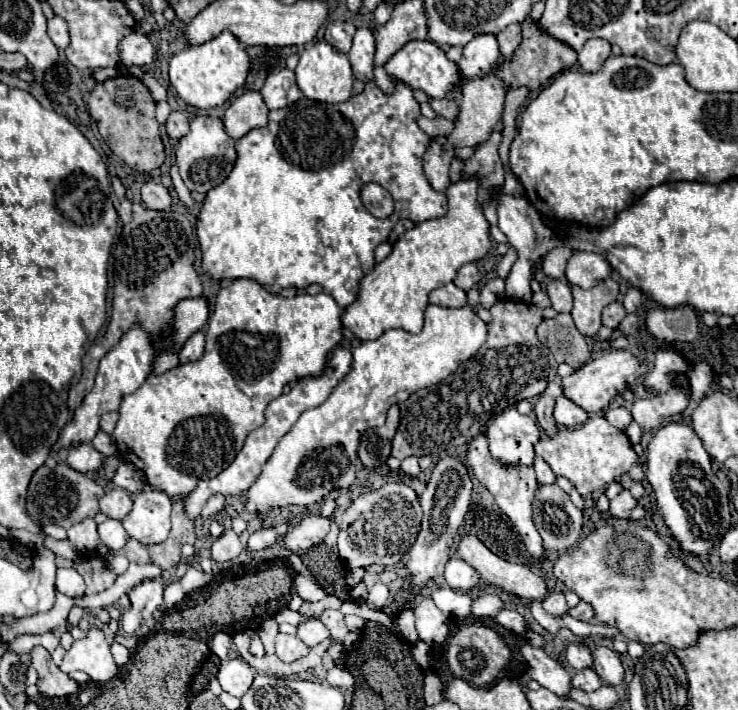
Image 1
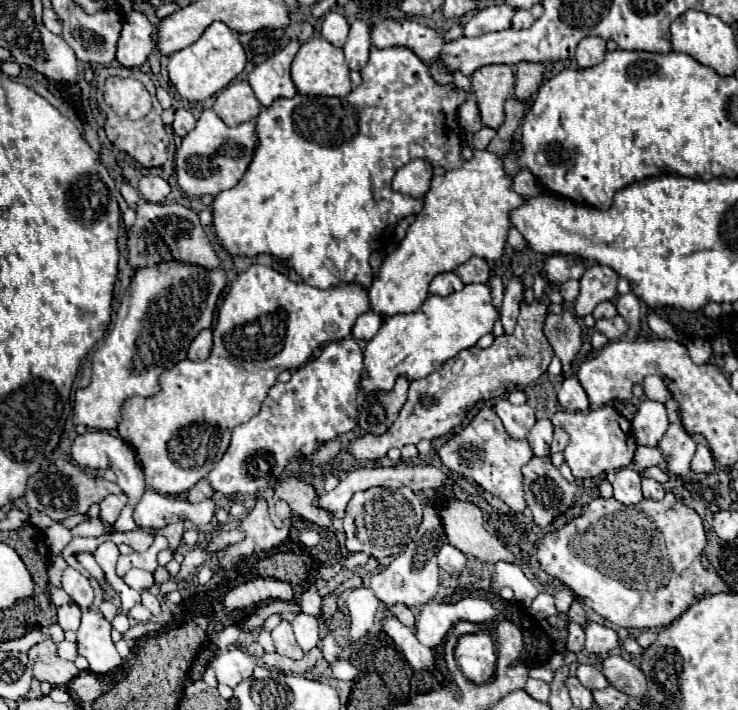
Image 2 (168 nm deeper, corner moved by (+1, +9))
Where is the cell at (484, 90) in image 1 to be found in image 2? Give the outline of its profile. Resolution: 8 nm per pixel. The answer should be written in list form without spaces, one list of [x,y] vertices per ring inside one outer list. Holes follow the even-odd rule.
[[[484,65],[472,73],[472,91],[480,107],[482,123],[498,129],[504,123],[504,103],[514,93],[514,69],[510,65]]]

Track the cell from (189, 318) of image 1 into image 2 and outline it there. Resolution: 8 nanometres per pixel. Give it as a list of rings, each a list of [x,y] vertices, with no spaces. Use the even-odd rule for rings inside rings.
[[[160,261],[158,265],[152,267],[142,267],[134,273],[130,287],[122,295],[120,309],[116,313],[116,323],[112,331],[108,333],[104,345],[96,349],[92,357],[92,383],[86,389],[76,391],[74,399],[74,425],[86,425],[90,429],[102,429],[102,431],[112,431],[118,427],[122,415],[120,409],[124,401],[128,401],[134,395],[140,397],[150,397],[160,393],[160,383],[158,377],[166,371],[172,369],[178,361],[186,359],[190,341],[202,331],[212,327],[214,321],[214,309],[216,303],[228,283],[226,271],[222,267],[218,269],[202,269],[198,265],[182,265],[182,261]],[[144,327],[144,343],[142,347],[138,345],[140,331]]]

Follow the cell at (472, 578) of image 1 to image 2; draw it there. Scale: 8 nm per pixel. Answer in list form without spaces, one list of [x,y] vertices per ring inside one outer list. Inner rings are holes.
[[[446,543],[438,551],[438,565],[450,575],[460,573],[464,569],[464,565],[466,565],[466,555],[462,551],[458,551],[456,547],[452,547],[450,543]]]

